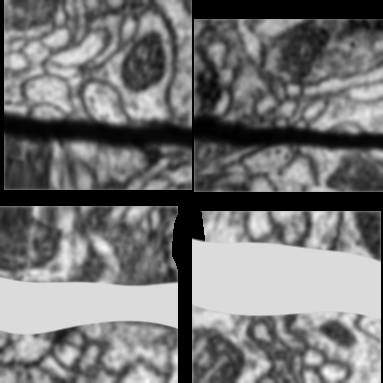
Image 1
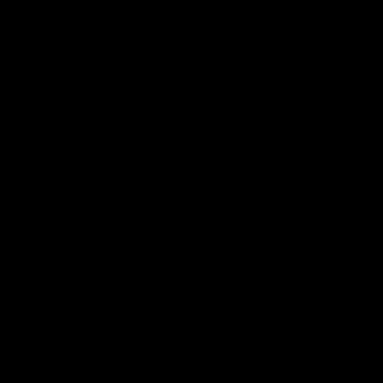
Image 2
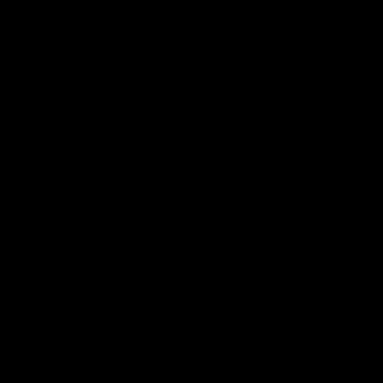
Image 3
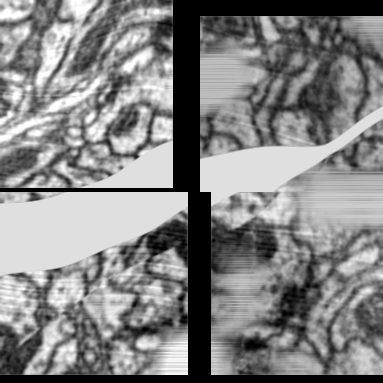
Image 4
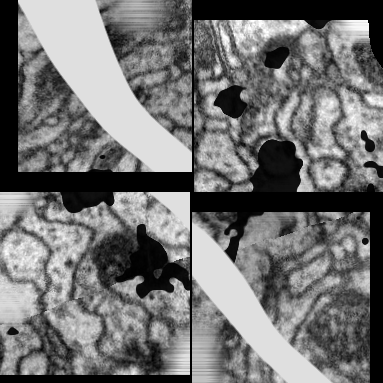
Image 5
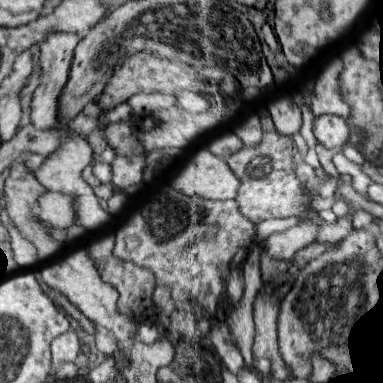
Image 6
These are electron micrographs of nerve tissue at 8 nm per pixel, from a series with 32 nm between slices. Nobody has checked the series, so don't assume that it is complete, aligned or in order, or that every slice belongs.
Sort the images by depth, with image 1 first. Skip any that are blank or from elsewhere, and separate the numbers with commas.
1, 4, 5, 6

